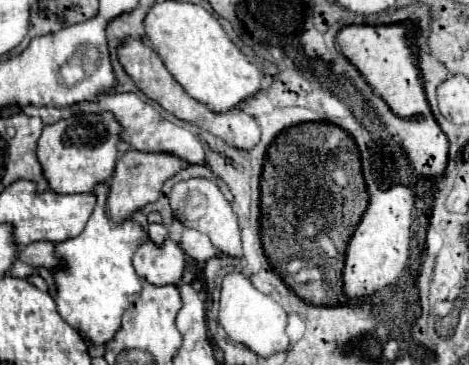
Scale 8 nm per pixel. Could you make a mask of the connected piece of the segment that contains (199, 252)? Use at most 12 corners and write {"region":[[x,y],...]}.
{"region":[[185,228],[179,246],[197,262],[217,254],[211,240],[193,228]]}

